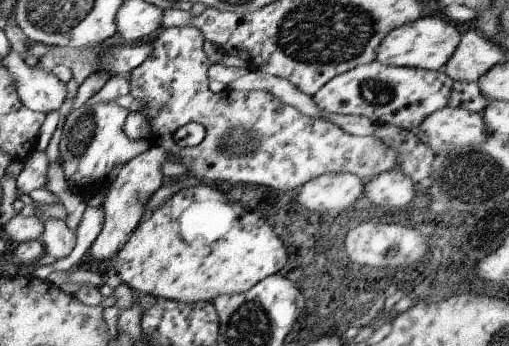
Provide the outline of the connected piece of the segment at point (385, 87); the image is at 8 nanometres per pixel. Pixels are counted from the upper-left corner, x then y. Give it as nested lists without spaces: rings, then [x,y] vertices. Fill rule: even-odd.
[[[373,61],[333,77],[311,99],[321,111],[367,117],[373,125],[389,125],[413,131],[421,125],[421,121],[425,121],[425,117],[449,105],[451,87],[453,79],[441,71],[391,67]]]

